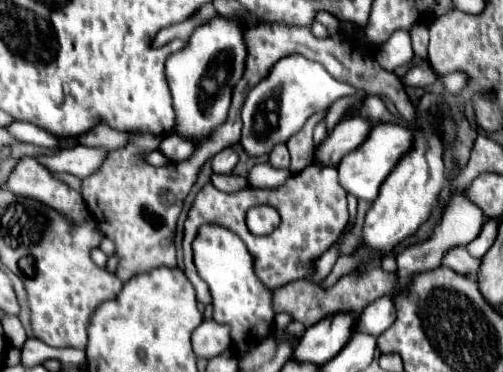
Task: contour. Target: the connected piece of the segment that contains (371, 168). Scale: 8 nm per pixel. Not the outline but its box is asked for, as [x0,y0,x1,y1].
[337,123,413,201]

